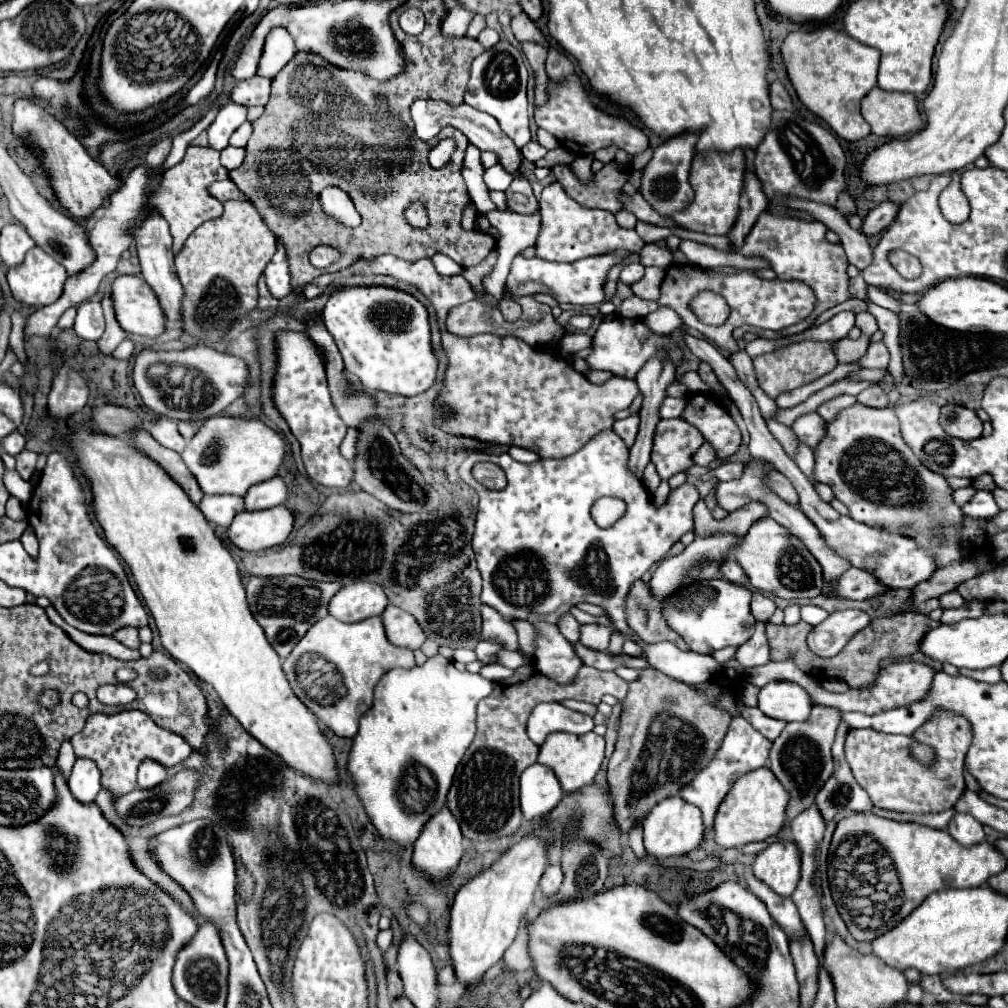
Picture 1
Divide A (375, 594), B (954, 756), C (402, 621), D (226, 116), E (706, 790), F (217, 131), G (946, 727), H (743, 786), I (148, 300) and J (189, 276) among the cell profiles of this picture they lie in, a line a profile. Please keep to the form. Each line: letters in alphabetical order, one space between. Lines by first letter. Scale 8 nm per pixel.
A
B G
C
D F
E
H
I
J

